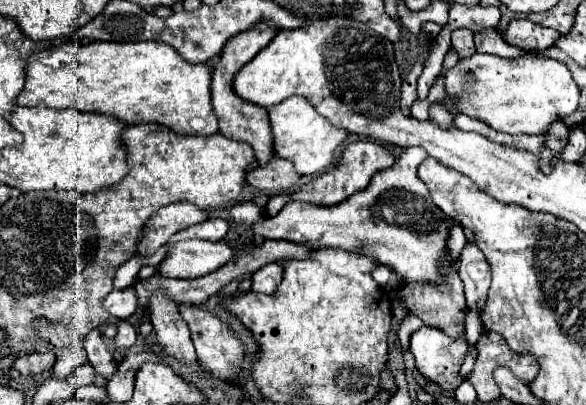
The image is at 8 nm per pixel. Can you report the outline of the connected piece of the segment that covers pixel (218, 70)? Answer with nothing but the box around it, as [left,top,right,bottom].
[211,24,277,166]

